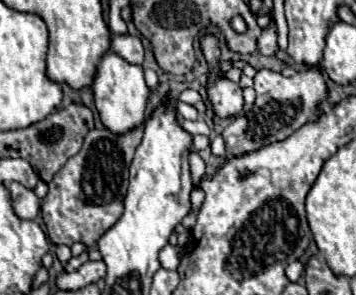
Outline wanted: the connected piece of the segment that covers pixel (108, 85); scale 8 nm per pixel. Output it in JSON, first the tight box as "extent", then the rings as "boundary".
{"extent":[93,52,149,134],"boundary":[[[107,52],[97,68],[95,80],[93,80],[93,94],[95,94],[95,106],[99,110],[101,122],[115,134],[123,134],[131,130],[133,126],[139,126],[145,118],[145,106],[149,100],[149,88],[143,78],[143,68],[127,62],[125,58],[119,58],[115,52]]]}

